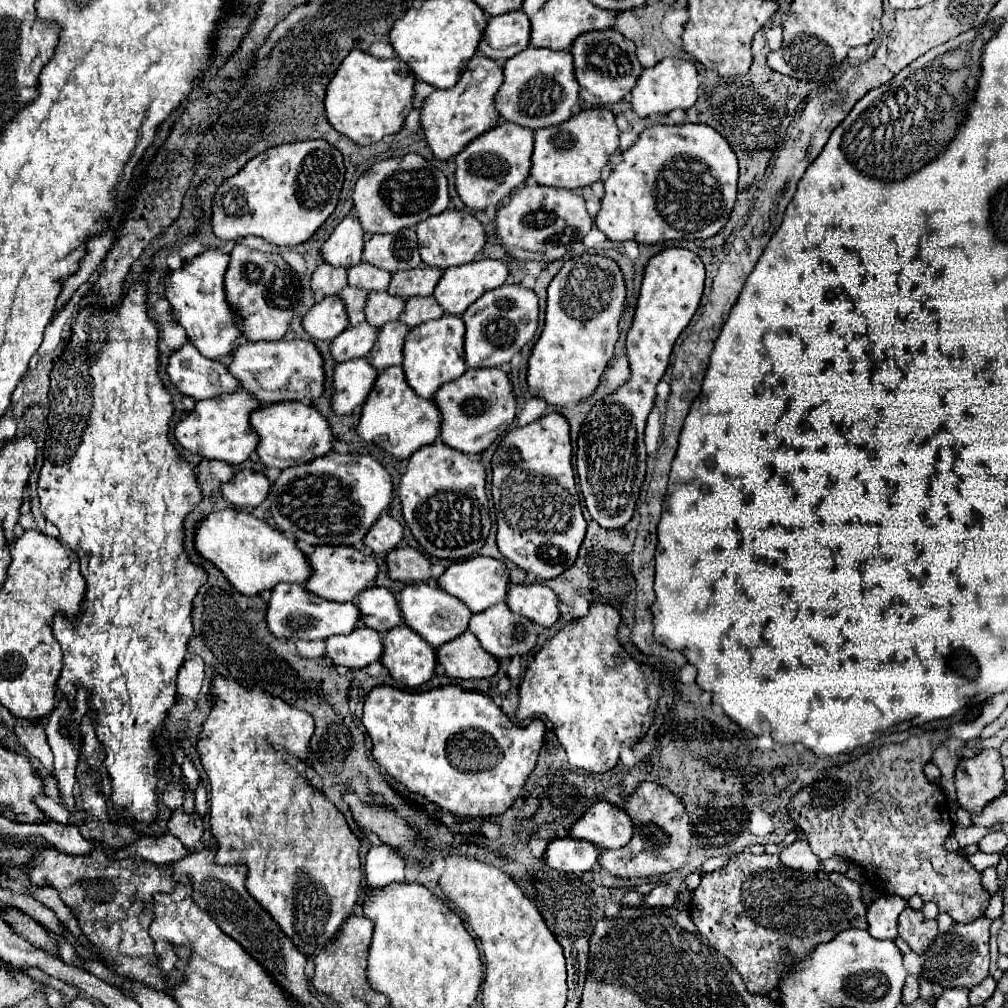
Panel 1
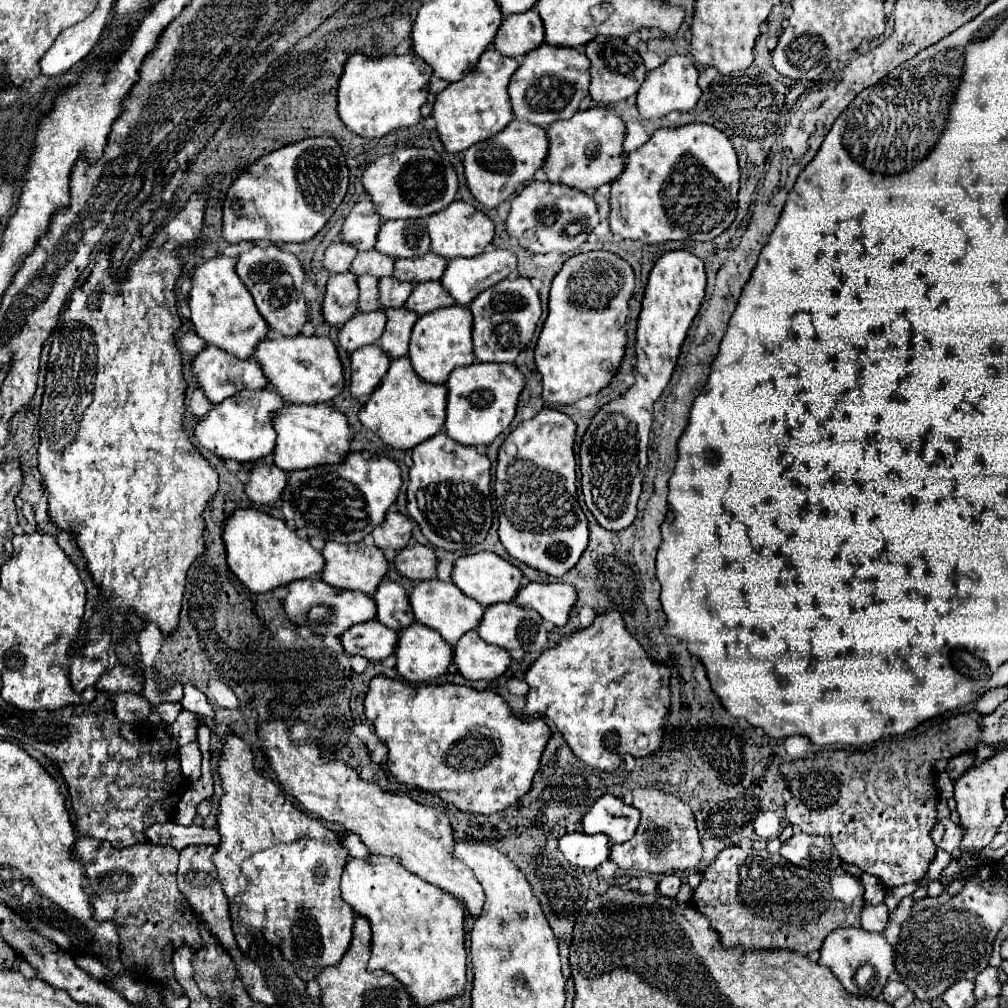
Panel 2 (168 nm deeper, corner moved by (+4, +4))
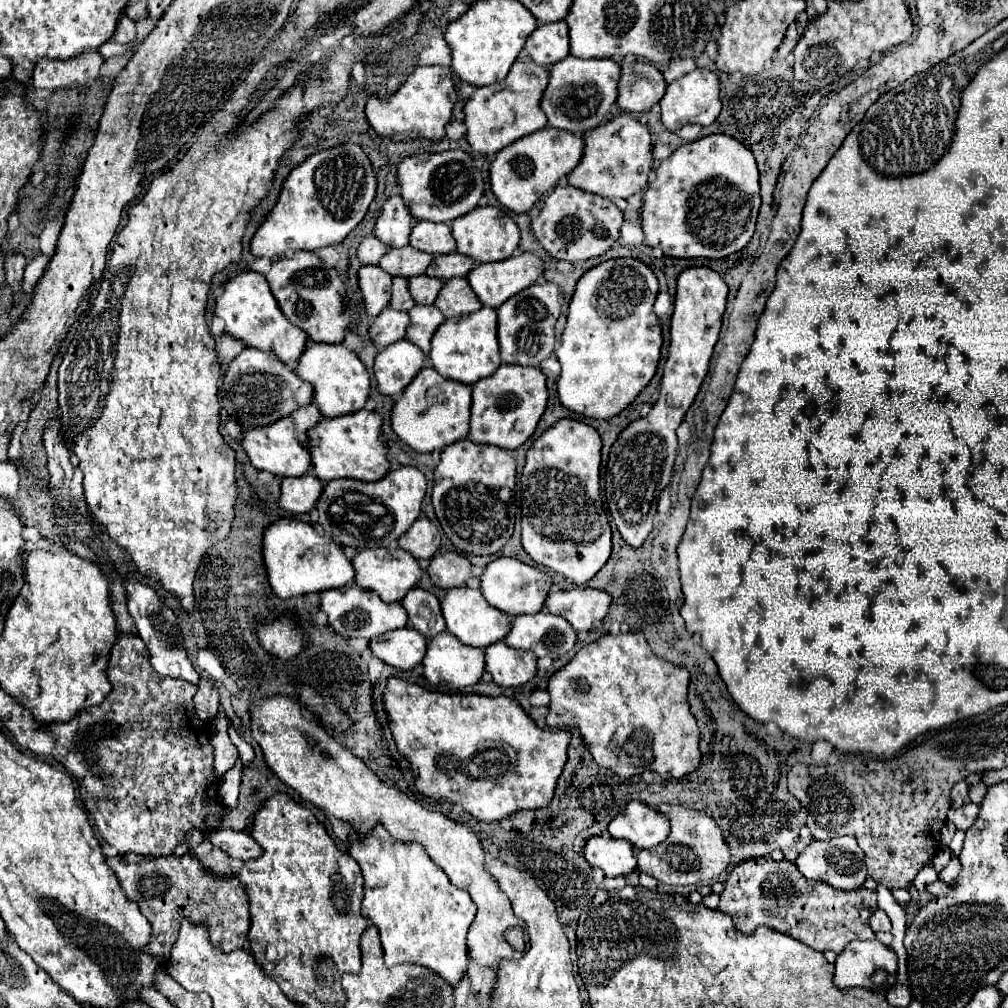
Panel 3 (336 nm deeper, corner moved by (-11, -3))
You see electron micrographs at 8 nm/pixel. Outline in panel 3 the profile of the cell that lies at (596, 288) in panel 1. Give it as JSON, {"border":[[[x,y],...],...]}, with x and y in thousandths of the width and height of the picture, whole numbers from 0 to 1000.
{"border":[[[611,256],[593,262],[583,268],[571,282],[571,290],[567,294],[563,306],[563,319],[558,329],[558,343],[552,347],[552,353],[558,361],[558,369],[554,375],[554,391],[560,405],[565,409],[605,417],[615,411],[635,389],[645,381],[651,371],[657,347],[657,323],[653,313],[649,312],[649,298],[653,292],[653,276],[651,272],[631,256]]]}

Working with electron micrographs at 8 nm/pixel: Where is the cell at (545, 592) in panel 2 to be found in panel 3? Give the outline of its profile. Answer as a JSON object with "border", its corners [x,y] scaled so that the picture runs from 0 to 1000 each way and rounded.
{"border":[[[589,583],[548,585],[542,595],[542,605],[562,613],[571,627],[585,627],[591,615],[599,615],[607,591]]]}

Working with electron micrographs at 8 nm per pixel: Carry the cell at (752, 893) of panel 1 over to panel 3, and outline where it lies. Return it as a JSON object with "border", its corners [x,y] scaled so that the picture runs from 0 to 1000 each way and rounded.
{"border":[[[748,851],[728,859],[722,867],[720,881],[714,887],[714,905],[726,909],[732,923],[748,925],[752,919],[768,921],[782,927],[800,938],[833,946],[845,933],[865,933],[867,925],[861,919],[861,909],[871,901],[869,885],[853,881],[849,885],[829,883],[817,875],[798,873],[790,857],[782,853],[768,855],[764,851]]]}

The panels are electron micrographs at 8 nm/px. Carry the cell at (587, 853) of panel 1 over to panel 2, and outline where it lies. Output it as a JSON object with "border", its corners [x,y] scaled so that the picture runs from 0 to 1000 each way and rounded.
{"border":[[[561,826],[555,830],[555,844],[559,850],[578,862],[592,862],[604,848],[604,832],[596,826],[592,828],[580,828],[580,826]]]}

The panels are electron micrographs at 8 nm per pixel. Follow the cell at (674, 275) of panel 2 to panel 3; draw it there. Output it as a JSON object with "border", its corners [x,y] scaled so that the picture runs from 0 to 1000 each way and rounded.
{"border":[[[683,266],[673,274],[673,288],[667,313],[667,339],[663,345],[663,357],[659,361],[659,377],[655,383],[655,397],[647,403],[645,411],[627,419],[605,444],[605,456],[601,462],[601,494],[605,510],[617,530],[627,542],[635,544],[641,532],[647,528],[651,502],[657,486],[665,480],[669,456],[673,450],[671,425],[679,417],[687,403],[706,355],[708,341],[712,339],[716,312],[720,306],[722,284],[704,266]]]}

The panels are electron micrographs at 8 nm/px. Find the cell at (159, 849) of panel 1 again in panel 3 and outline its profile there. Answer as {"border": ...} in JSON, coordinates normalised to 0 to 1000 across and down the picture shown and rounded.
{"border":[[[212,823],[206,825],[206,831],[210,837],[220,841],[222,845],[228,847],[228,851],[236,853],[248,853],[260,849],[260,841],[246,829],[246,825],[234,825],[234,823]]]}

